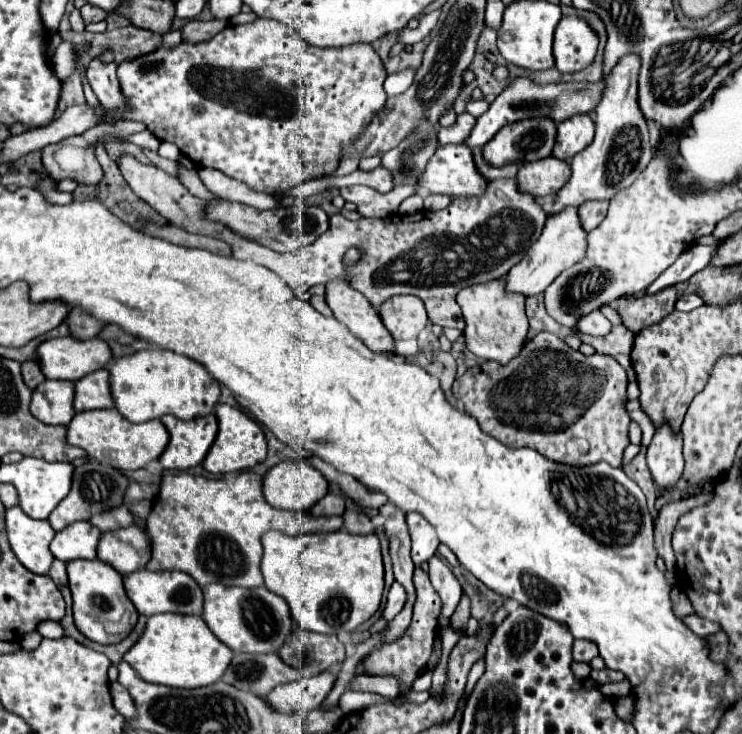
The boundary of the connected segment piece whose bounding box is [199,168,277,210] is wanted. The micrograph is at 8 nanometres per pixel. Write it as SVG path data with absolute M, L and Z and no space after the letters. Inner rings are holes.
M199 168L199 176L203 180L203 184L207 186L209 192L213 192L215 196L227 198L231 202L241 202L241 204L249 204L253 208L259 210L269 210L277 206L277 198L269 196L269 194L261 194L251 190L247 184L241 184L225 174L221 174L219 170L213 168Z

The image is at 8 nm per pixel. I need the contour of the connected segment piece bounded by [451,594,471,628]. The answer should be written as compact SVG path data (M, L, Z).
M463 594L463 598L461 598L461 602L459 602L459 608L453 612L453 626L455 628L463 628L465 624L467 624L467 620L469 620L469 606L471 606L471 602L469 602L469 596L467 594Z

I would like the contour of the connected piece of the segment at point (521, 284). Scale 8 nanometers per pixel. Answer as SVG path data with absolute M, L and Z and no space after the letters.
M571 206L569 210L561 210L561 214L549 214L539 240L533 242L523 260L509 270L507 290L521 292L525 296L543 292L563 270L577 264L585 256L585 246L587 246L587 232L583 230L579 220L579 208L573 210Z

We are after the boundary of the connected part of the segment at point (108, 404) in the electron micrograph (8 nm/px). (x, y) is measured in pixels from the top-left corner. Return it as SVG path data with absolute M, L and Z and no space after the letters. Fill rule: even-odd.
M101 368L87 374L75 382L75 412L95 410L95 408L113 408L113 396L109 386L109 370Z

